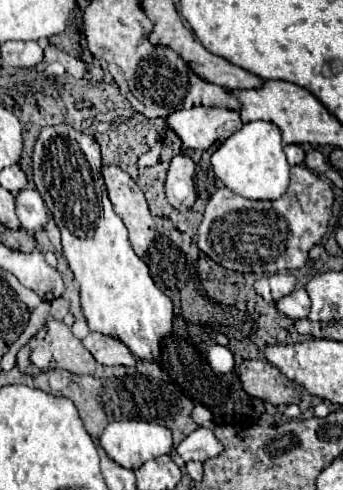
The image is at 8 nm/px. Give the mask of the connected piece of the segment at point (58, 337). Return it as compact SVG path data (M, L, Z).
M49 320L39 332L37 336L19 350L17 354L17 366L21 368L21 372L31 374L33 366L27 366L29 360L29 352L37 346L47 346L51 350L53 362L51 368L63 368L69 370L73 374L89 374L89 376L97 376L97 362L95 358L87 352L87 350L79 350L79 342L77 338L71 334L71 328L65 326L59 320Z

